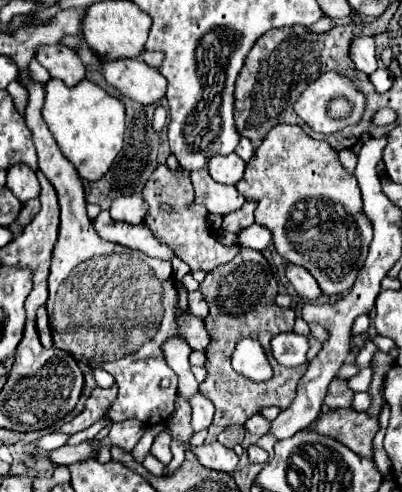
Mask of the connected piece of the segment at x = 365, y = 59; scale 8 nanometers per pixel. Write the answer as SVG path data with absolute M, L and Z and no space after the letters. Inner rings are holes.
M356 35L352 39L352 48L349 49L349 55L355 67L368 76L378 67L375 45L372 35Z

